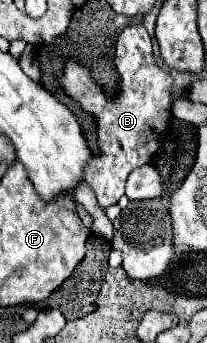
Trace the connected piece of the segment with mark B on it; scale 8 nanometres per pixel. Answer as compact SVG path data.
M143 23L125 27L117 37L115 67L119 73L119 87L113 97L103 93L103 89L93 81L89 69L75 57L63 59L63 75L59 77L63 91L95 119L101 153L89 159L85 167L85 181L95 191L103 209L119 203L119 199L125 195L127 175L133 169L151 163L151 159L159 155L163 143L167 141L165 131L169 127L173 105L173 77L157 65L151 37Z

